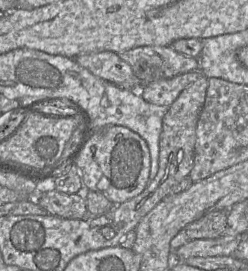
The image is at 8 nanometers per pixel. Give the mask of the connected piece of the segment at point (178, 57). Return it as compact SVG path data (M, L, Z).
M141 46L118 55L131 67L146 63L150 67L162 68L164 78L173 78L199 69L197 58L180 54L171 46Z

